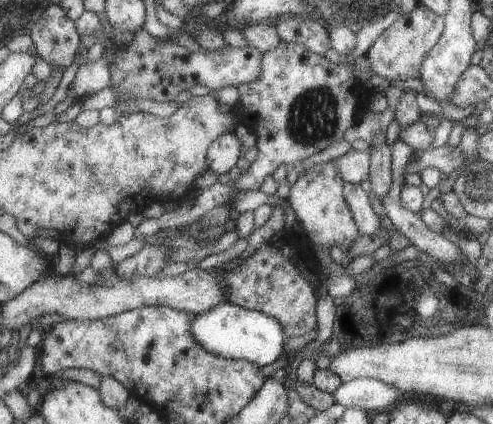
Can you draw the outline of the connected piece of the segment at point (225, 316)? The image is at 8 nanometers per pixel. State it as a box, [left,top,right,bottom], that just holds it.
[190,301,285,369]

